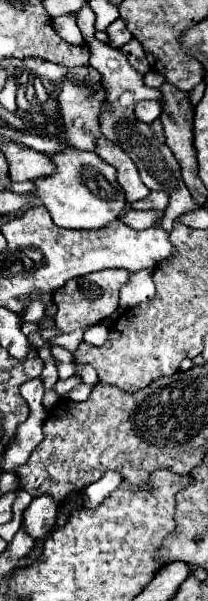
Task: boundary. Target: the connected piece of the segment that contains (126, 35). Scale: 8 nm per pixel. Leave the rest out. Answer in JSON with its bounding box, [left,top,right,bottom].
[107,19,133,49]

